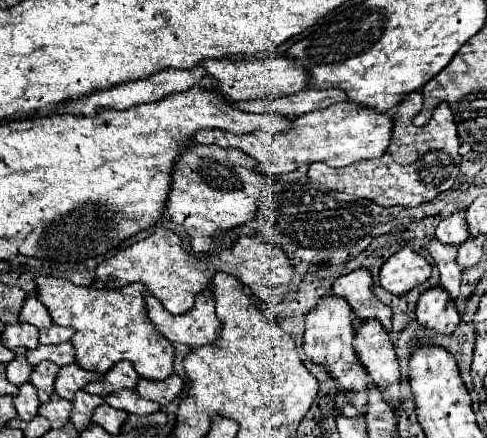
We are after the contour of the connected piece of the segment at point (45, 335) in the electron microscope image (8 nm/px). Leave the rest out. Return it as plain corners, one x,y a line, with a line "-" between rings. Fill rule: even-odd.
50,326
40,330
40,344
62,344
70,340
74,334
74,328
64,328
64,326

